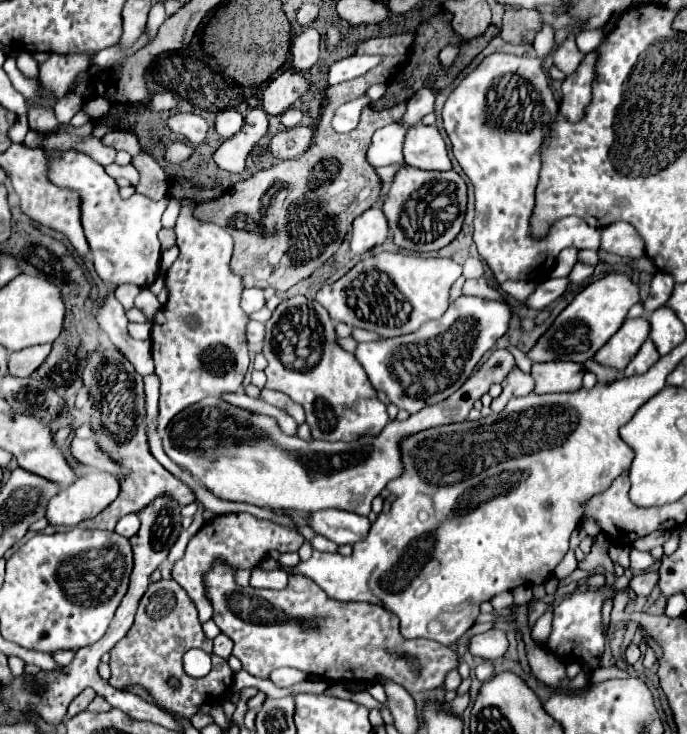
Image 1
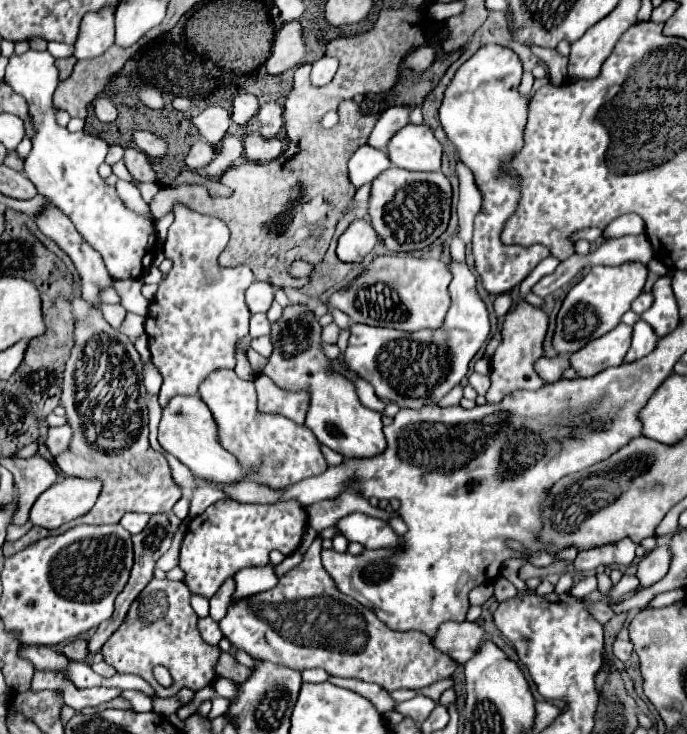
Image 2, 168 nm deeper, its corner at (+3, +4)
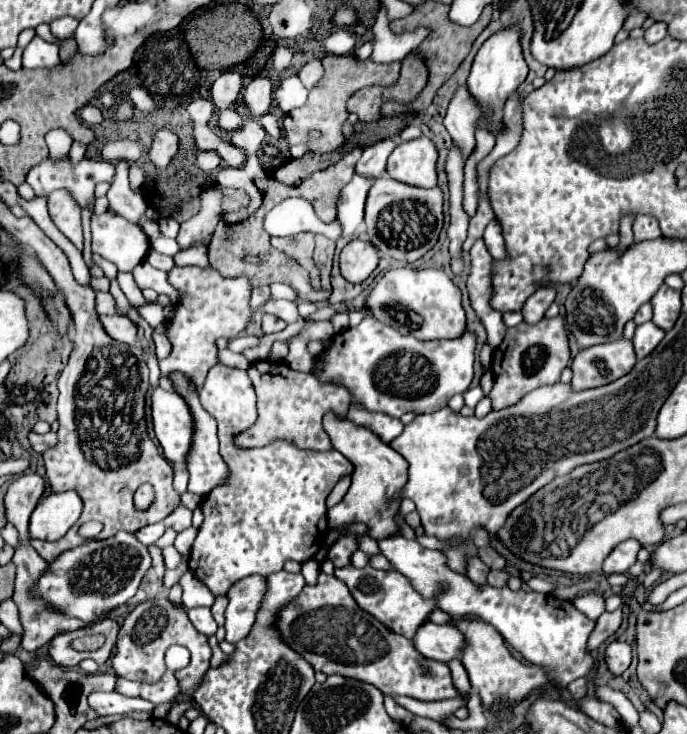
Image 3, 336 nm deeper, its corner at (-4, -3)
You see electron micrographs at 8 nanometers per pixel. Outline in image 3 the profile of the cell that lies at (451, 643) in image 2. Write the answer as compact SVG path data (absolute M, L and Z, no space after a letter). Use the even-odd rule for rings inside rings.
M429 621L417 629L411 643L423 657L441 663L461 657L461 649L465 647L465 639L461 637L461 631L457 631L451 625L437 625Z

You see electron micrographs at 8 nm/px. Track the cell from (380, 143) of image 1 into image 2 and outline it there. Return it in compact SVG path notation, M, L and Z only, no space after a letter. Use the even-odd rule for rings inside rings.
M364 144L352 154L352 158L348 162L350 180L354 182L356 188L360 188L362 184L372 182L378 174L382 174L390 166L392 166L392 162L384 148L372 148L370 144Z

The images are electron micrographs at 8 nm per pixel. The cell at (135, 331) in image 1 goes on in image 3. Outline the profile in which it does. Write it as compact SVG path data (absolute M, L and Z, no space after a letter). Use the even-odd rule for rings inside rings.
M95 291L97 293L97 311L99 313L115 313L115 299L107 291Z

